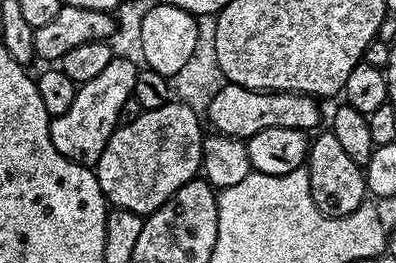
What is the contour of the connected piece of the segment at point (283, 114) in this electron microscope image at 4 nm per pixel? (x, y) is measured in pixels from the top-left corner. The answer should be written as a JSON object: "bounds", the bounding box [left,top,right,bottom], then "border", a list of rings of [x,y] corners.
{"bounds":[206,82,321,141],"border":[[[227,82],[210,101],[206,119],[212,122],[213,132],[232,135],[235,139],[246,141],[254,133],[262,133],[262,129],[298,129],[305,133],[315,132],[321,126],[319,106],[321,107],[321,104],[311,95],[289,91],[255,91],[237,83]]]}

